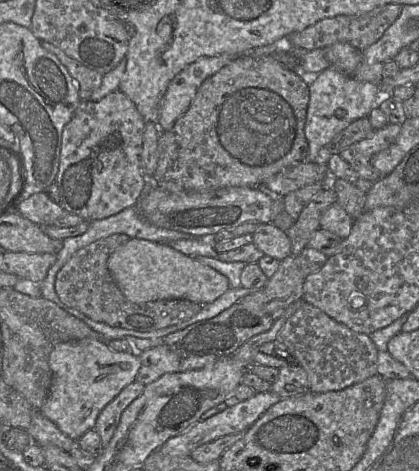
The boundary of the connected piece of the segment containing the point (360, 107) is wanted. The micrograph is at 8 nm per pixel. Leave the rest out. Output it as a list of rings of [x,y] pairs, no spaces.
[[[333,66],[309,78],[309,103],[305,123],[305,136],[308,141],[307,161],[319,161],[319,153],[330,141],[353,121],[367,117],[380,100],[380,86],[362,82],[348,76]]]

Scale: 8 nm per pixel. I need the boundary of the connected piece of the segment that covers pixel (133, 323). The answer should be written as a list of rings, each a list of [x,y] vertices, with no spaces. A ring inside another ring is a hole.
[[[113,234],[74,253],[56,275],[55,291],[60,300],[96,322],[141,332],[173,326],[196,315],[202,305],[190,300],[167,299],[132,303],[123,295],[107,268],[107,261],[109,256],[129,239],[126,234]]]

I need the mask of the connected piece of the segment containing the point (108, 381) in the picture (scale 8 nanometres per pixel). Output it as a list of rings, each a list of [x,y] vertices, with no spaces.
[[[84,338],[57,344],[49,355],[52,381],[48,397],[40,412],[54,422],[67,436],[78,441],[87,431],[95,428],[98,415],[127,385],[136,381],[141,367],[139,353],[125,353],[112,350],[101,338]]]

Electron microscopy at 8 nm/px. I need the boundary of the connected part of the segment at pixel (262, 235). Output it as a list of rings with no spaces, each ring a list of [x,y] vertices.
[[[272,223],[259,225],[253,234],[253,243],[264,255],[280,262],[291,255],[291,240],[287,233]]]

